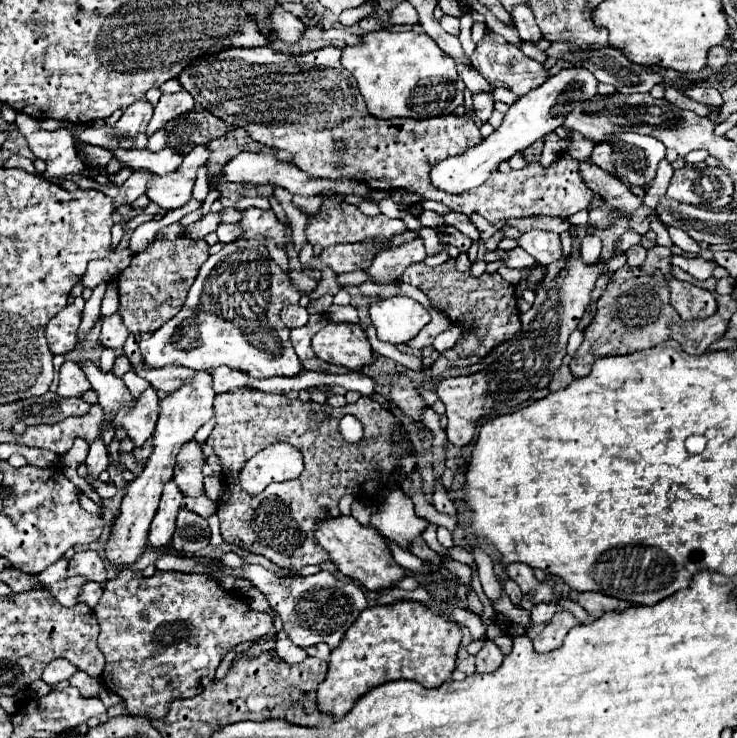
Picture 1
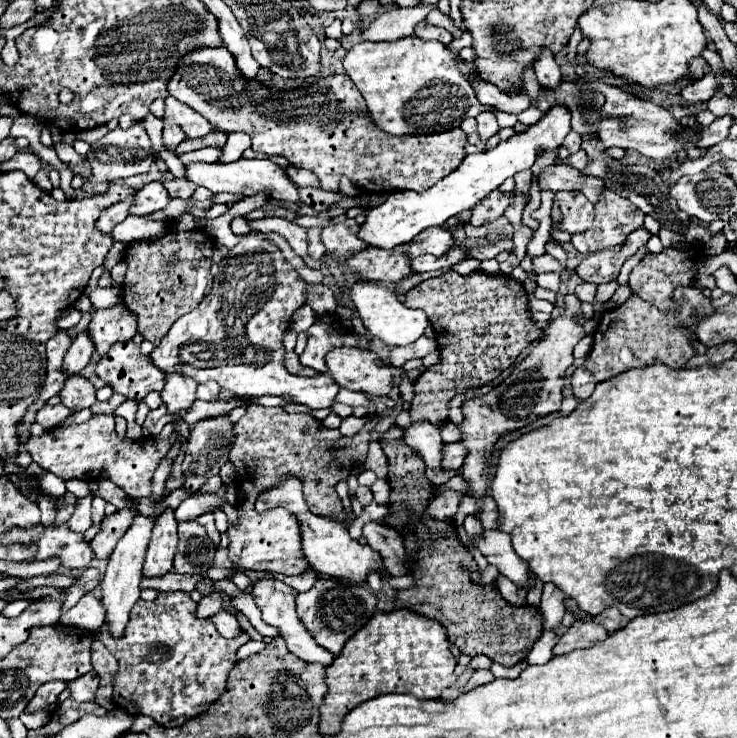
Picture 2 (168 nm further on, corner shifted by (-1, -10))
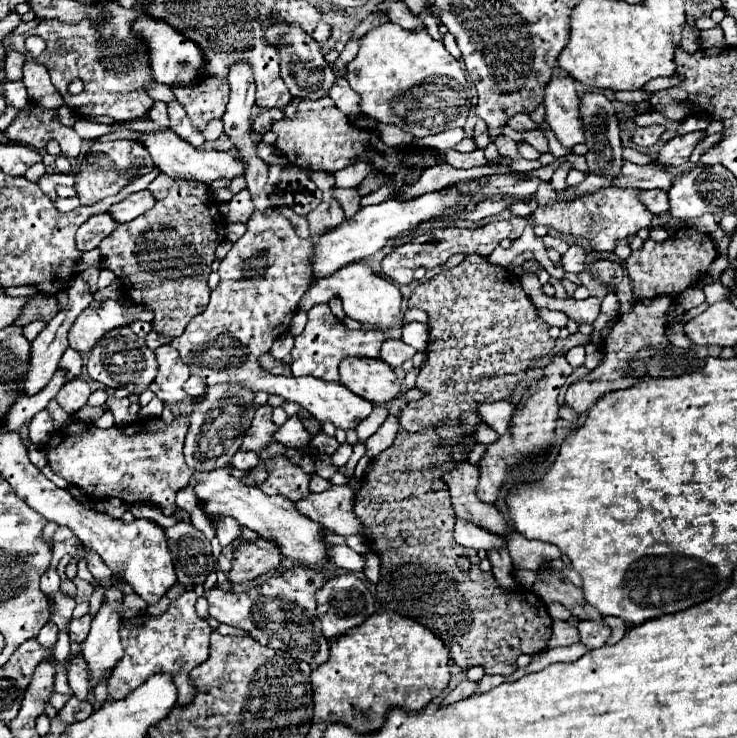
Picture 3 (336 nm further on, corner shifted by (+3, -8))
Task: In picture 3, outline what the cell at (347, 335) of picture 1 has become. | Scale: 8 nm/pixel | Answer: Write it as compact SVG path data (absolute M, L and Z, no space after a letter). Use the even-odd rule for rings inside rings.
M346 357L338 371L344 387L372 403L388 403L400 393L400 379L382 359Z

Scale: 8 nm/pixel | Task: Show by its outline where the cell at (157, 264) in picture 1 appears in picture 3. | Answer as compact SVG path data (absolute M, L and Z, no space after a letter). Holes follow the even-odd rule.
M160 173L152 185L152 195L156 197L156 205L148 211L136 217L134 221L120 223L114 233L110 233L102 243L102 263L110 263L110 267L124 285L124 295L128 295L134 303L144 305L154 311L152 319L152 331L166 337L178 337L180 331L184 331L184 325L188 321L206 309L210 299L210 287L208 287L208 275L210 265L214 261L216 247L226 239L226 219L216 209L216 201L206 185L196 185L196 181L176 181L164 173ZM170 267L198 267L198 275L186 275L186 277L172 277Z

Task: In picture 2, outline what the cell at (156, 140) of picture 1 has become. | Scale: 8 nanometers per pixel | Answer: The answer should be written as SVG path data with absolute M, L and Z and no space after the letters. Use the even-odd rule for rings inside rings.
M164 123L164 145L168 147L168 149L176 149L182 141L186 141L188 137L186 137L186 133L182 131L182 127L180 125L176 125L176 123Z

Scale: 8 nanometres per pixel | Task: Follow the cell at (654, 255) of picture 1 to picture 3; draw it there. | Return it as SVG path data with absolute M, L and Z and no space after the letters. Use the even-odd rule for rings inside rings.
M692 233L688 237L670 237L664 243L654 243L646 239L642 249L632 251L626 259L626 271L632 283L632 293L642 299L652 299L660 293L682 293L696 283L698 273L706 273L708 265L716 259L716 249L712 237L706 233Z

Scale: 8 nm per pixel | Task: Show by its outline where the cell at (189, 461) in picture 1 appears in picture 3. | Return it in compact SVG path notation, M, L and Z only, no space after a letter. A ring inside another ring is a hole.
M212 385L208 387L204 401L194 403L194 411L190 415L190 429L184 441L184 457L190 469L212 471L216 469L214 461L222 461L222 467L230 463L254 415L252 397L252 391L240 391L236 385Z

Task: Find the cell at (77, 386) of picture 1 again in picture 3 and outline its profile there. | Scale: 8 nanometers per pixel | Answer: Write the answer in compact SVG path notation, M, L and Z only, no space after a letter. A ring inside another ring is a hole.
M76 377L76 379L66 381L62 385L62 389L56 395L56 401L60 403L60 407L66 413L74 413L74 411L78 411L80 407L84 407L88 403L88 397L90 397L88 383L84 379Z

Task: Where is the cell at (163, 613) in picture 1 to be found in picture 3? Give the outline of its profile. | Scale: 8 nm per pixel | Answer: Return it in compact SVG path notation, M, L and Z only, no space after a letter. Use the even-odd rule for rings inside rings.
M184 591L178 599L170 601L168 609L154 617L132 617L122 621L120 639L124 645L124 657L112 669L108 679L108 693L112 699L128 697L138 685L142 685L154 673L166 673L176 681L178 701L176 709L186 707L196 695L198 689L190 681L190 671L208 659L208 621L200 619L192 605L192 591Z

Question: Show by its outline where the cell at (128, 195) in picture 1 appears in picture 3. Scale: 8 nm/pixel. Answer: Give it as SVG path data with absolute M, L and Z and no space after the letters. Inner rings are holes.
M98 213L92 215L84 225L80 225L76 233L76 245L80 251L90 251L100 245L104 237L108 237L116 229L118 221L112 217L112 213Z

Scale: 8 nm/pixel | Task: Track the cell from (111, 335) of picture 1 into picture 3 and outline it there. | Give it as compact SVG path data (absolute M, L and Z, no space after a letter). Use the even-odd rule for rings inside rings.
M120 299L90 303L68 331L68 343L80 353L90 353L94 345L110 331L130 325L132 319L152 321L154 313L142 305L126 305Z

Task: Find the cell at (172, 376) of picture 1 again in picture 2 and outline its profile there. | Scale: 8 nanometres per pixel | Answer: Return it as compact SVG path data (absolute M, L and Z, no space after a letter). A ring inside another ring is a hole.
M134 341L112 345L112 351L108 351L108 355L98 361L96 375L104 379L104 383L110 385L116 393L134 401L142 401L150 391L162 391L164 387L164 373L152 363L152 359L140 353L140 345L136 345Z

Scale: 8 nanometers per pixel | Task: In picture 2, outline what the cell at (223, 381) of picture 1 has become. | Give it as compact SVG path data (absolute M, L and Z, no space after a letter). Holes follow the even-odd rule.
M216 381L202 383L202 385L198 385L198 389L196 389L198 399L204 399L204 401L214 401L214 399L218 397L218 393L220 393L220 385L218 385Z

